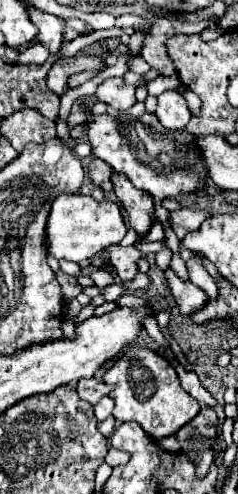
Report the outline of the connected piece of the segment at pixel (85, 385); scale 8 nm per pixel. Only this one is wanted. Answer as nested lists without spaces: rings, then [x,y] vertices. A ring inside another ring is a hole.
[[[83,378],[77,382],[77,392],[83,400],[91,402],[91,404],[97,404],[103,396],[107,396],[111,390],[109,386],[103,382],[103,380],[97,380],[97,378]]]

